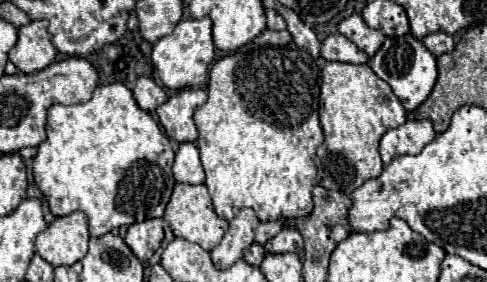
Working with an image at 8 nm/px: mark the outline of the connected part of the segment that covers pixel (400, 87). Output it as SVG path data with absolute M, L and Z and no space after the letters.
M406 33L402 37L386 37L382 47L368 61L368 65L380 79L384 79L392 87L394 95L402 101L406 111L414 111L420 103L426 101L426 97L430 95L430 91L436 83L436 75L438 75L436 57L424 47L424 43L420 39L412 37L410 33Z

